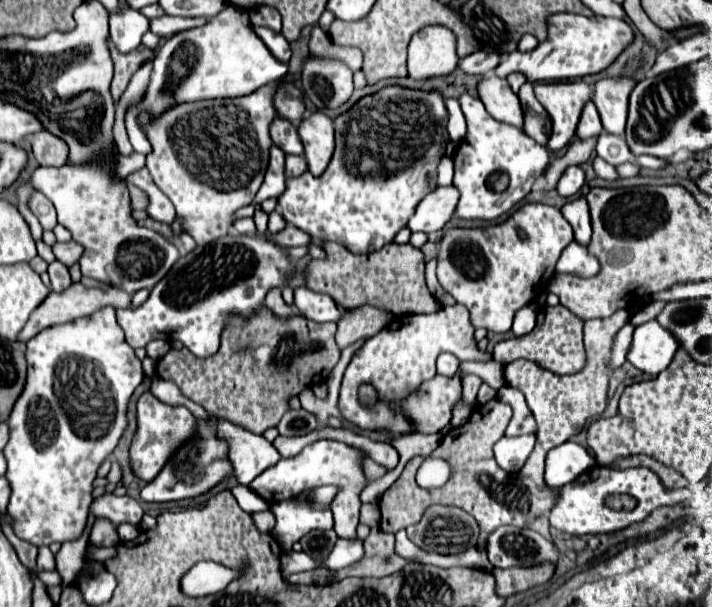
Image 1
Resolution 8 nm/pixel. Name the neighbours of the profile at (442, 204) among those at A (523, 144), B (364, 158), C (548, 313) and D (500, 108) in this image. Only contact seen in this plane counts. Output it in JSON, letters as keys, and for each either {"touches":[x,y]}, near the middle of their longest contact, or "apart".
{"A":{"touches":[458,198]},"B":{"touches":[416,204]},"C":"apart","D":"apart"}

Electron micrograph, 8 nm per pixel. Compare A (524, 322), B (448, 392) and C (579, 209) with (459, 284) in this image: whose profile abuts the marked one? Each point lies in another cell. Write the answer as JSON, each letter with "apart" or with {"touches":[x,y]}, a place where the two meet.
{"A":{"touches":[516,314]},"B":"apart","C":{"touches":[568,223]}}

